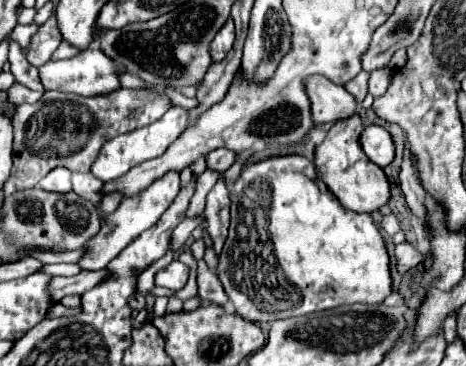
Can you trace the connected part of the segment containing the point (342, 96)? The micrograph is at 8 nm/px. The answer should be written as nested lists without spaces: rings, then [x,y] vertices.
[[[311,76],[307,80],[307,94],[311,100],[313,120],[319,124],[347,120],[357,114],[359,102],[355,96],[323,76]]]

